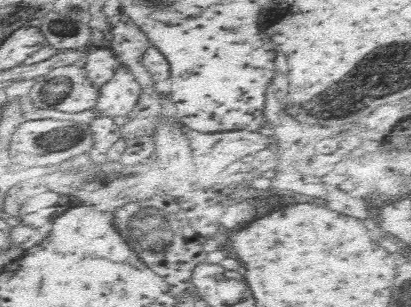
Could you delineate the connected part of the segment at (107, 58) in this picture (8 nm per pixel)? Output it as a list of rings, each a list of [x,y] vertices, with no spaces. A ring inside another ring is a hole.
[[[98,46],[98,50],[90,48],[81,54],[78,60],[86,70],[87,78],[98,88],[104,86],[122,66],[109,47],[103,46]]]

